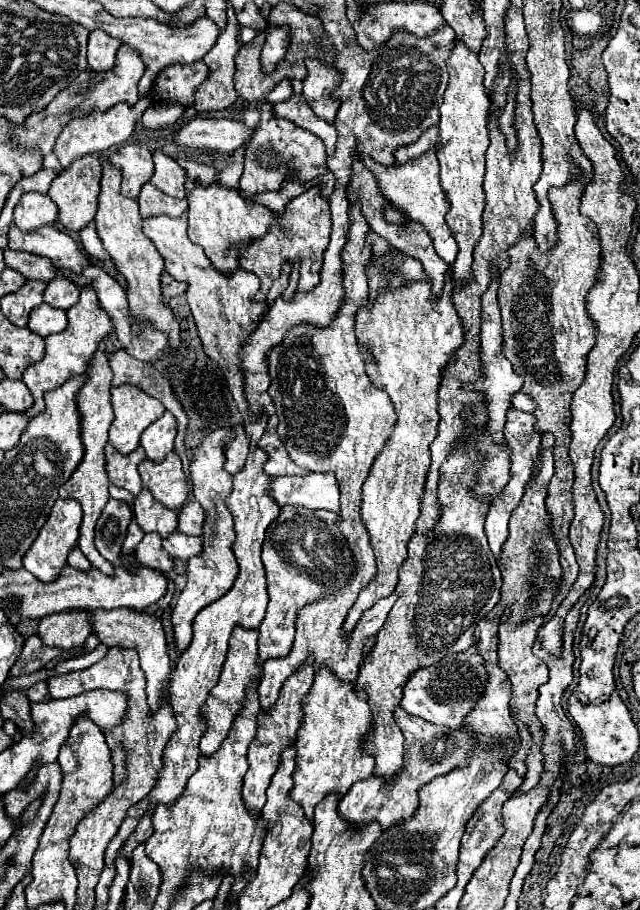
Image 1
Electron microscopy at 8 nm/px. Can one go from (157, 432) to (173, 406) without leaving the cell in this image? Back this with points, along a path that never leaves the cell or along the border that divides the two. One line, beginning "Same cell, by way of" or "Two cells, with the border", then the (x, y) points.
Two cells, with the border (167, 410), (170, 411), (172, 415), (174, 415), (177, 421), (177, 435), (174, 441), (173, 452)

